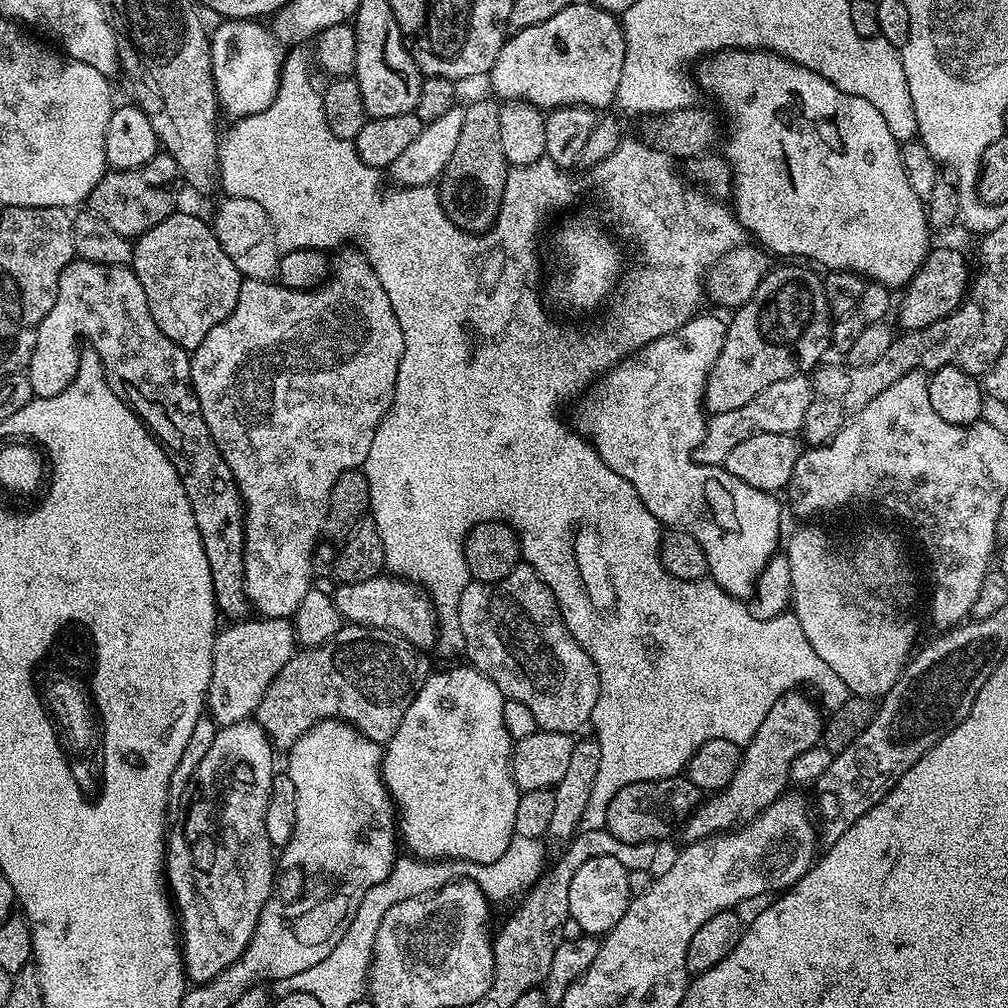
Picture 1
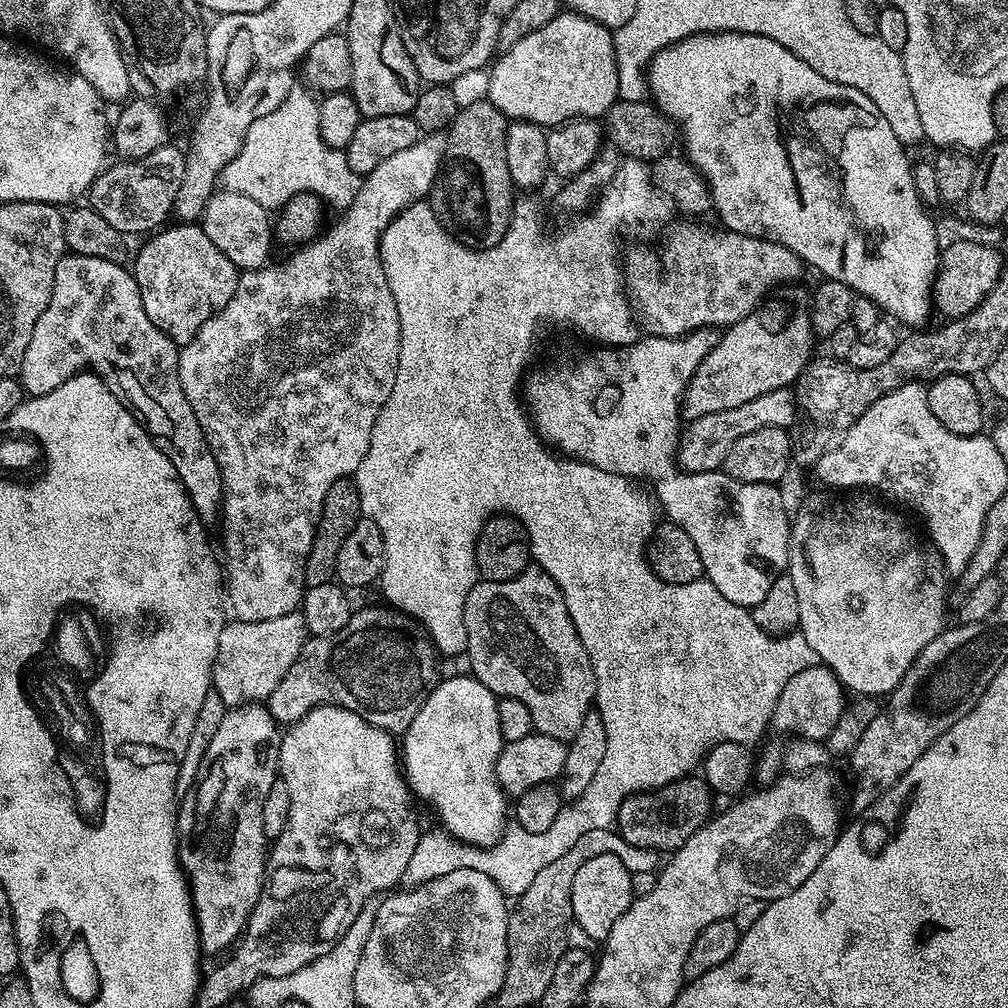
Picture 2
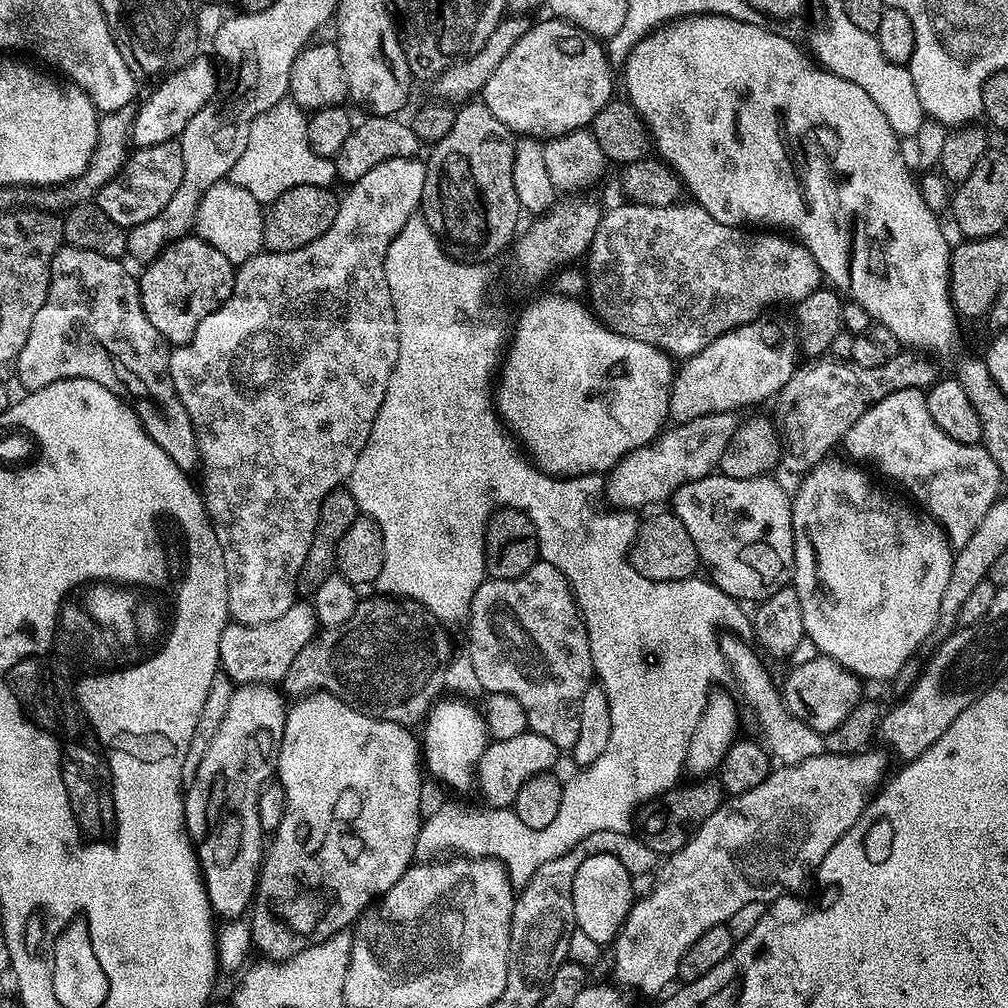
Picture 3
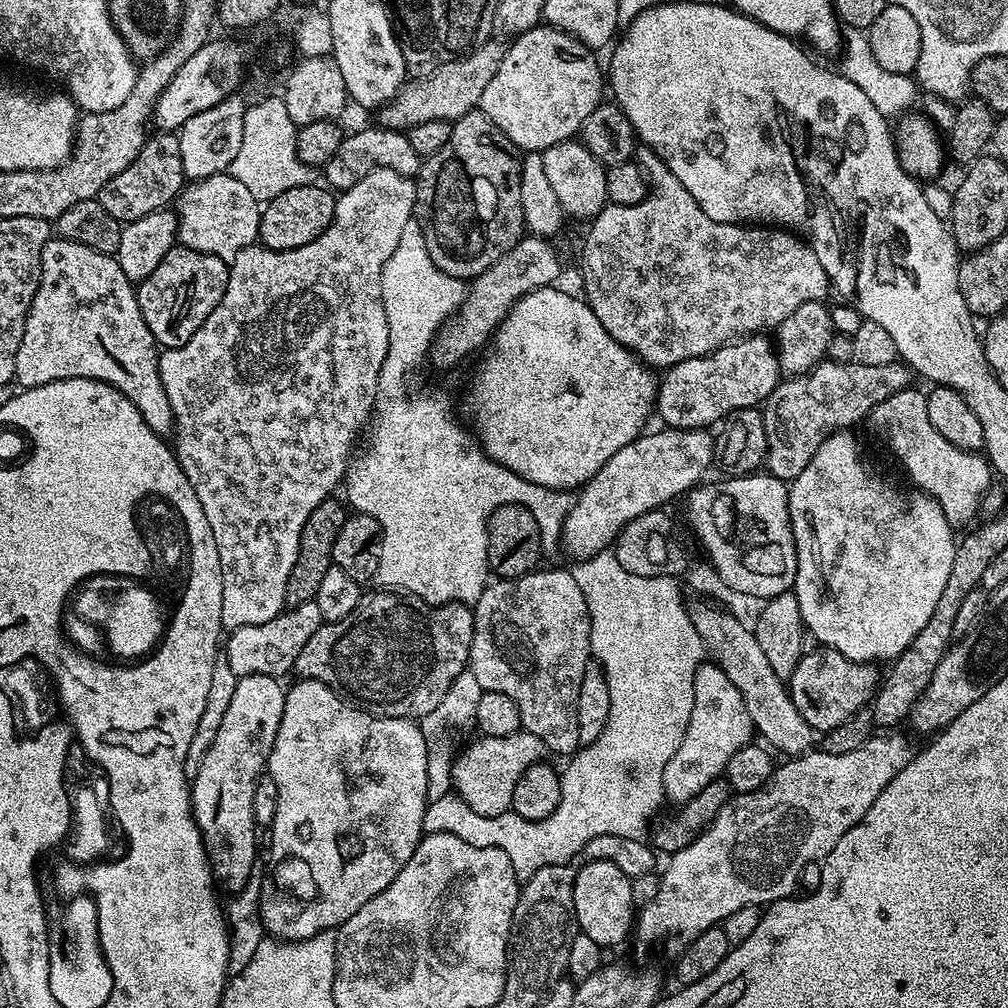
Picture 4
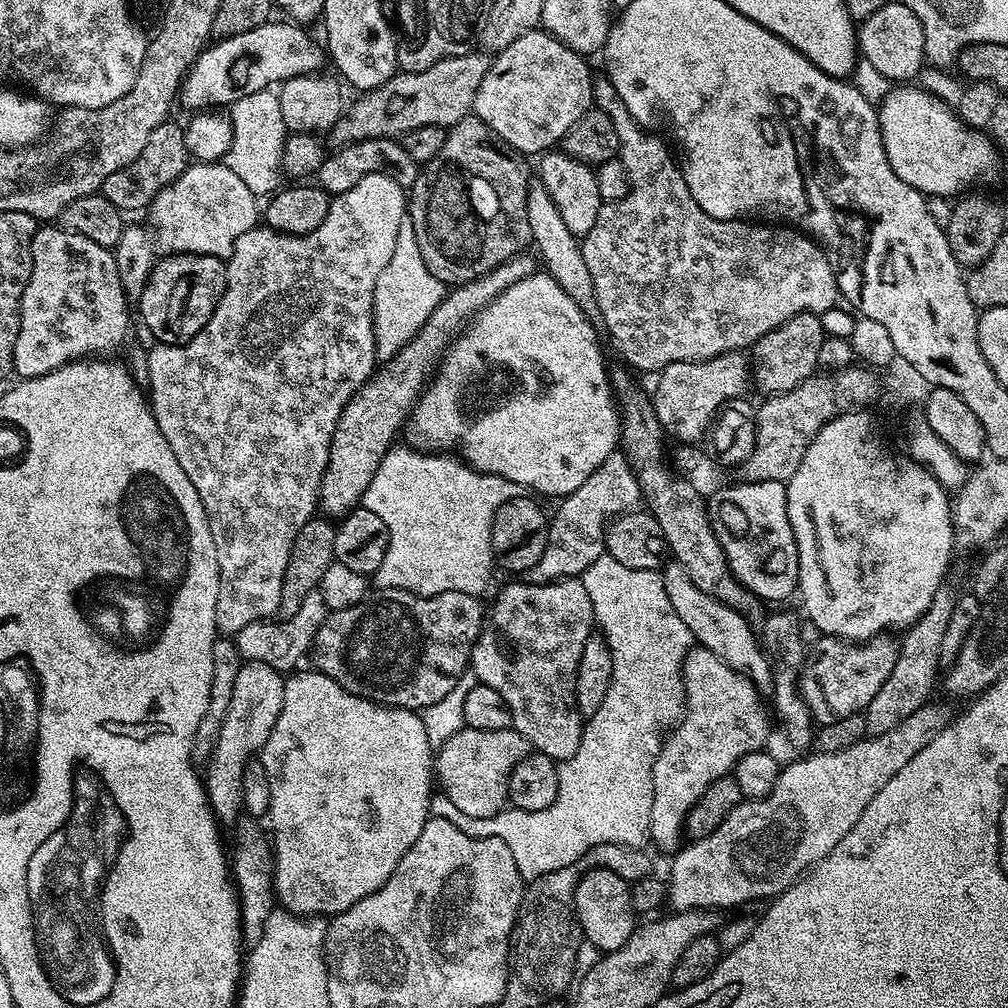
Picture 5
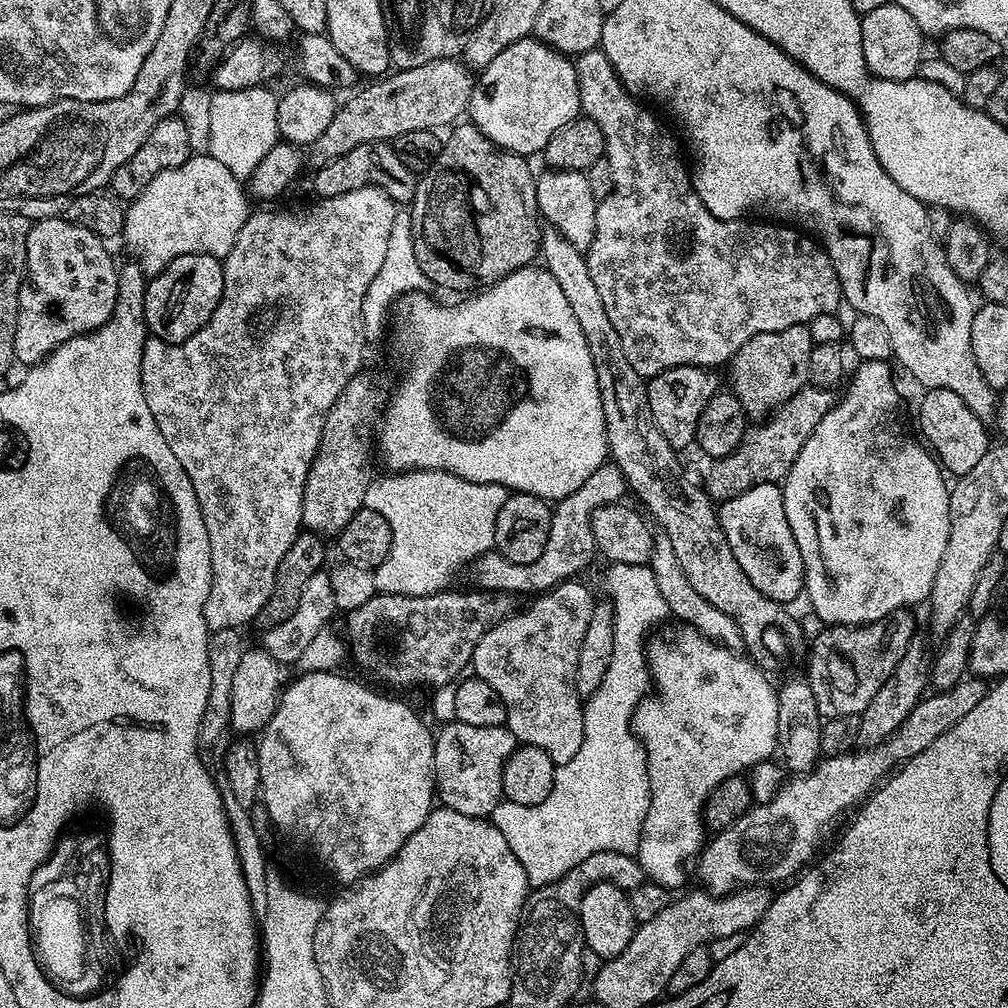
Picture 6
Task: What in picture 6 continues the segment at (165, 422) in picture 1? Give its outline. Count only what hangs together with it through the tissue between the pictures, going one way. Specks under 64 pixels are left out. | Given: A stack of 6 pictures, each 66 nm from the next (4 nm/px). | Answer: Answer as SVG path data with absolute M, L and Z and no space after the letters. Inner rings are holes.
M63 215L46 216L42 220L35 221L29 227L28 237L26 238L26 266L24 267L26 286L20 289L20 305L16 315L16 333L14 334L14 360L17 365L31 366L39 364L58 346L70 342L70 338L98 330L107 320L111 320L116 299L120 296L120 274L117 261L112 261L112 256L108 253L108 247L109 245L101 240L99 236L95 236L93 232L86 230L86 226L78 226L74 222L64 219Z

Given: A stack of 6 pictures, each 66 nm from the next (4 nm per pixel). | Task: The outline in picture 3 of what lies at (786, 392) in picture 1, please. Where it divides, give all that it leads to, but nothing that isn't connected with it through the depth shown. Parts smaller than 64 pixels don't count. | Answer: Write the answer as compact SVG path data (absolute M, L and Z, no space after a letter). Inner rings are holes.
M719 412L665 427L652 443L647 444L645 448L639 448L637 452L628 453L612 467L611 472L607 473L604 486L604 496L609 500L607 503L616 510L641 510L640 508L646 507L647 504L660 504L663 500L664 503L671 501L673 494L686 482L701 480L713 475L719 469L720 459L734 434L737 423L737 413Z

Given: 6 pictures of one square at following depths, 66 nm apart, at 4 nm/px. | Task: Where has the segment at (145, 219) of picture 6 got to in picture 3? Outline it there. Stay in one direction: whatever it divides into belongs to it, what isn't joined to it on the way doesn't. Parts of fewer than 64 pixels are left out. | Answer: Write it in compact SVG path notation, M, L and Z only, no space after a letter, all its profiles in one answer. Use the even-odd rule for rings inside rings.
M225 178L210 186L210 190L206 190L196 211L194 232L210 246L222 250L222 254L226 254L233 266L239 266L245 264L251 256L260 253L264 247L265 213L260 201L254 198L254 194L250 194L250 190L242 190L242 186Z

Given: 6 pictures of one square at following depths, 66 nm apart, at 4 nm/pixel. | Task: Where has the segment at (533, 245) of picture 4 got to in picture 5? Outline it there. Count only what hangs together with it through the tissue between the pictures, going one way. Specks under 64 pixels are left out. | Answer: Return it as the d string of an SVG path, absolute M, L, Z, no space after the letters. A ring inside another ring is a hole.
M527 253L512 256L486 275L466 284L453 287L435 308L415 338L406 344L394 358L383 361L352 396L339 416L331 439L330 458L319 488L319 511L328 518L342 518L359 505L371 479L381 465L381 460L393 445L394 436L407 423L415 400L421 395L428 379L449 345L477 313L484 309L498 294L514 282L532 276L537 271L535 257Z

